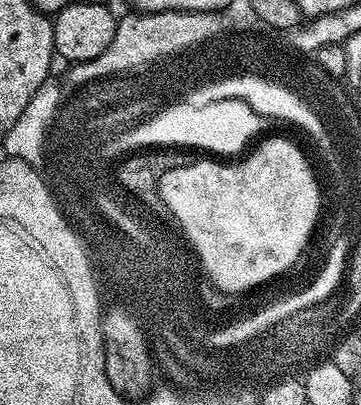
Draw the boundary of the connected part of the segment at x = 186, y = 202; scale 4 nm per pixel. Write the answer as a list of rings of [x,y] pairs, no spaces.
[[[268,137],[257,149],[249,148],[239,159],[198,159],[189,166],[166,170],[160,177],[160,205],[173,221],[184,221],[184,230],[192,233],[199,268],[204,275],[216,278],[220,291],[255,290],[263,286],[263,281],[279,273],[287,274],[293,268],[288,264],[290,258],[301,260],[300,245],[307,243],[308,229],[315,227],[318,211],[312,177],[306,175],[304,166],[307,159],[305,151],[294,142],[284,137]]]

